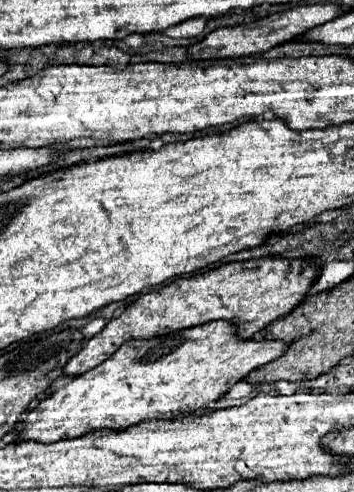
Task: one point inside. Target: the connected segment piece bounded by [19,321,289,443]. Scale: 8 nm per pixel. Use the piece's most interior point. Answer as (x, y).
(178, 373)

